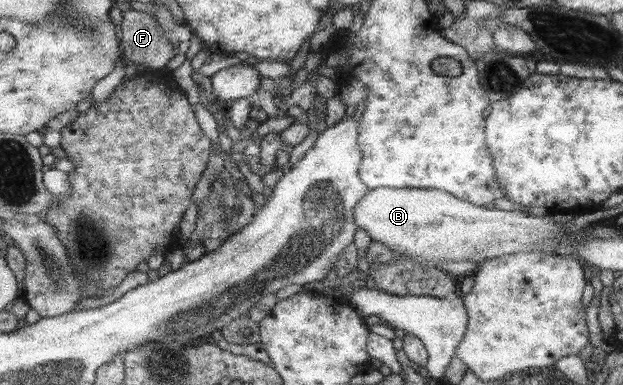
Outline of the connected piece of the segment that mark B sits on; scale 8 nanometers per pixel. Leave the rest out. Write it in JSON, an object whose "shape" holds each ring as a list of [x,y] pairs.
{"shape":[[[380,187],[368,191],[354,209],[354,218],[357,220],[357,225],[367,232],[372,240],[396,250],[400,257],[438,263],[446,261],[478,261],[480,263],[480,261],[513,253],[528,252],[531,246],[537,246],[545,240],[557,240],[563,236],[561,224],[555,222],[549,214],[536,217],[522,211],[489,209],[470,204],[469,201],[460,200],[449,192],[436,189]]]}

